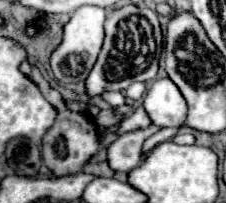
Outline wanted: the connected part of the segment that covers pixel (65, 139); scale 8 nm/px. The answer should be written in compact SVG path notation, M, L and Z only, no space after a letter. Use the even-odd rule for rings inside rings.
M33 66L29 78L39 86L41 94L45 96L45 100L49 104L53 104L59 112L55 124L49 128L49 132L43 136L43 150L41 150L41 156L43 156L43 162L45 166L55 174L55 176L67 176L67 174L75 174L79 172L87 160L97 152L99 148L99 140L97 140L97 130L95 130L95 124L93 120L89 120L87 116L83 114L77 114L77 112L71 112L65 104L65 100L61 98L61 94L49 86L49 82L41 76L41 72L37 70L37 66Z

